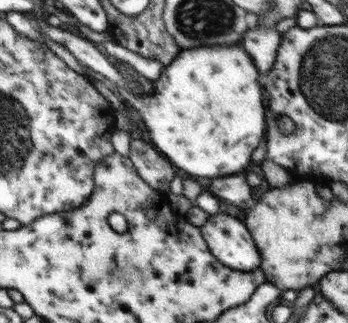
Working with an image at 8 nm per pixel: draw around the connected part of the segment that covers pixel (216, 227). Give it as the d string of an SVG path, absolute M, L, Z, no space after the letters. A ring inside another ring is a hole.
M216 213L201 226L208 249L227 268L252 272L261 268L262 257L243 221Z

